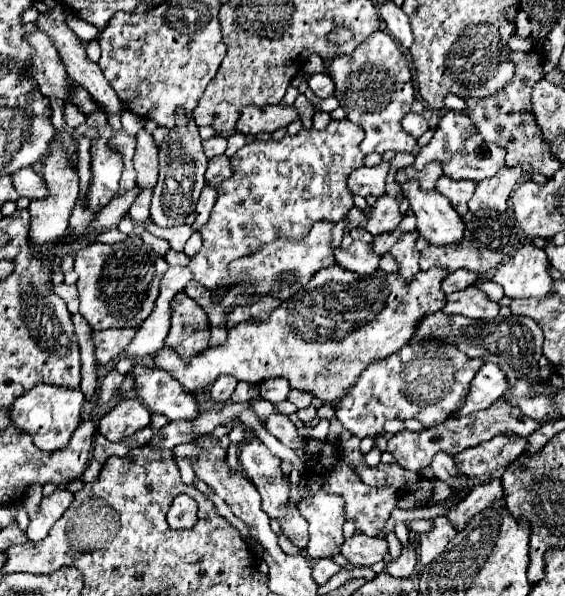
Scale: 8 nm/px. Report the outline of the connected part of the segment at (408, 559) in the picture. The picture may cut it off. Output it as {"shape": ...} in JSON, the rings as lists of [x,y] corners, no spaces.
{"shape":[[[408,541],[408,547],[402,547],[402,553],[398,559],[392,559],[386,567],[386,573],[392,577],[410,577],[410,573],[414,571],[414,565],[418,561],[418,553],[416,553],[416,543]]]}

